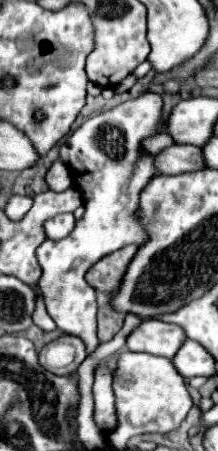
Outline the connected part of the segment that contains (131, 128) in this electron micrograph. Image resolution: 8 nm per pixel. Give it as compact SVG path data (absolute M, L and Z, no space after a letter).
M143 92L137 98L85 120L59 150L59 160L69 166L75 176L81 176L81 184L75 184L75 188L83 198L85 214L65 240L47 240L47 244L39 246L37 256L43 268L39 288L57 328L85 340L87 352L93 352L99 344L95 320L97 298L95 290L85 280L87 270L115 250L129 244L143 246L149 240L139 218L139 194L161 172L155 166L155 156L143 150L143 140L159 132L161 116L161 94Z

